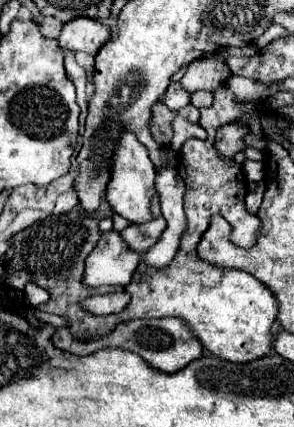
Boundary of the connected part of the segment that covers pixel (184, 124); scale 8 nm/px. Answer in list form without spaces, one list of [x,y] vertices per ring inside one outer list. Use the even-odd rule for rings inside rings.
[[[178,117],[176,121],[174,121],[174,139],[172,139],[172,149],[174,151],[178,151],[178,149],[182,149],[182,145],[184,145],[184,141],[188,141],[190,137],[196,137],[196,139],[204,139],[208,133],[200,127],[200,125],[194,125],[194,123],[188,123],[186,119],[182,119],[182,117]]]

